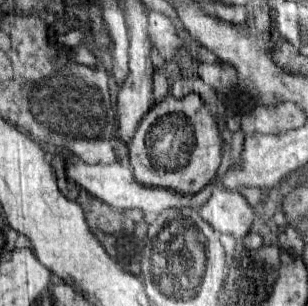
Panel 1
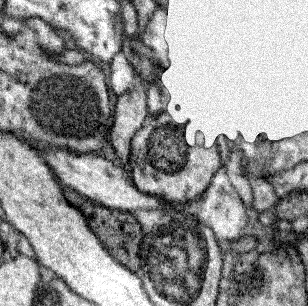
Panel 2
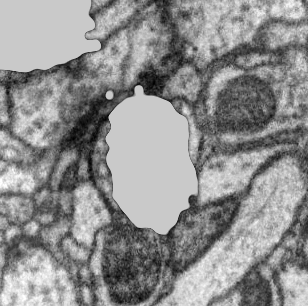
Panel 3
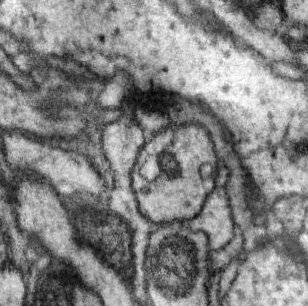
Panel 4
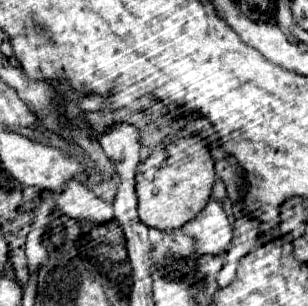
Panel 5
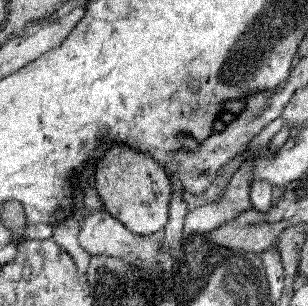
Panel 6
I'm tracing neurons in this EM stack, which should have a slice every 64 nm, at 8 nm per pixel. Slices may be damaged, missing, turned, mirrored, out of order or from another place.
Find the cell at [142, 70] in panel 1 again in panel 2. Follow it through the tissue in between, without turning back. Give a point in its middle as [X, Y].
[131, 109]

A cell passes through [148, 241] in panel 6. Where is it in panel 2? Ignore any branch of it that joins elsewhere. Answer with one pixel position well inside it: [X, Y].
[223, 211]

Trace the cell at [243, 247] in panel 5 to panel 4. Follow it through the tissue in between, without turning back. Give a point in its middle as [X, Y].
[228, 274]

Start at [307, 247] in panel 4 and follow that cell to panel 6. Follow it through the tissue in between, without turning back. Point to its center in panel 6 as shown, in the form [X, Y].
[5, 255]

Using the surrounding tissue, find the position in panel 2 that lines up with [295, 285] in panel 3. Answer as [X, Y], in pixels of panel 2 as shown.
[12, 285]

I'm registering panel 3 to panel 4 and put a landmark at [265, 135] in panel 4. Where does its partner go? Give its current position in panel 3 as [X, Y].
[42, 135]

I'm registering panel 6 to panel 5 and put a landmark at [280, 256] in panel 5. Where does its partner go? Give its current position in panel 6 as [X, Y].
[27, 256]

